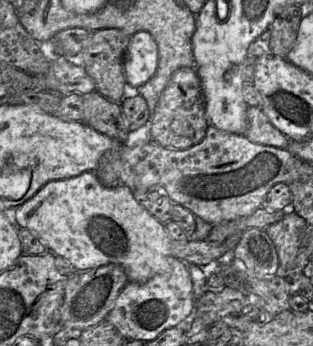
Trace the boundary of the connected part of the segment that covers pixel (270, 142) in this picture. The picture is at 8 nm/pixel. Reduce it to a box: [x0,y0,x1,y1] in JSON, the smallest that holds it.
[244,106,289,149]

